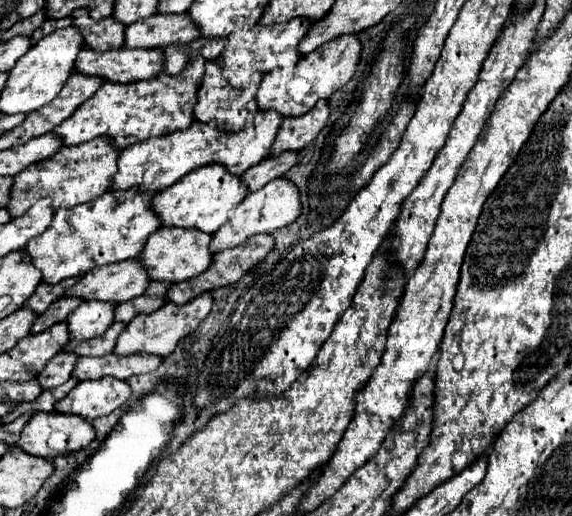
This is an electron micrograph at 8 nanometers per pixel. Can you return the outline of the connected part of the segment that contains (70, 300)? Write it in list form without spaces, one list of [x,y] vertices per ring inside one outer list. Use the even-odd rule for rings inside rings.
[[[61,297],[61,299],[57,299],[53,305],[49,305],[49,309],[45,313],[41,313],[37,317],[37,323],[31,327],[31,333],[41,333],[41,331],[49,329],[51,325],[65,321],[81,303],[83,303],[81,297]]]

